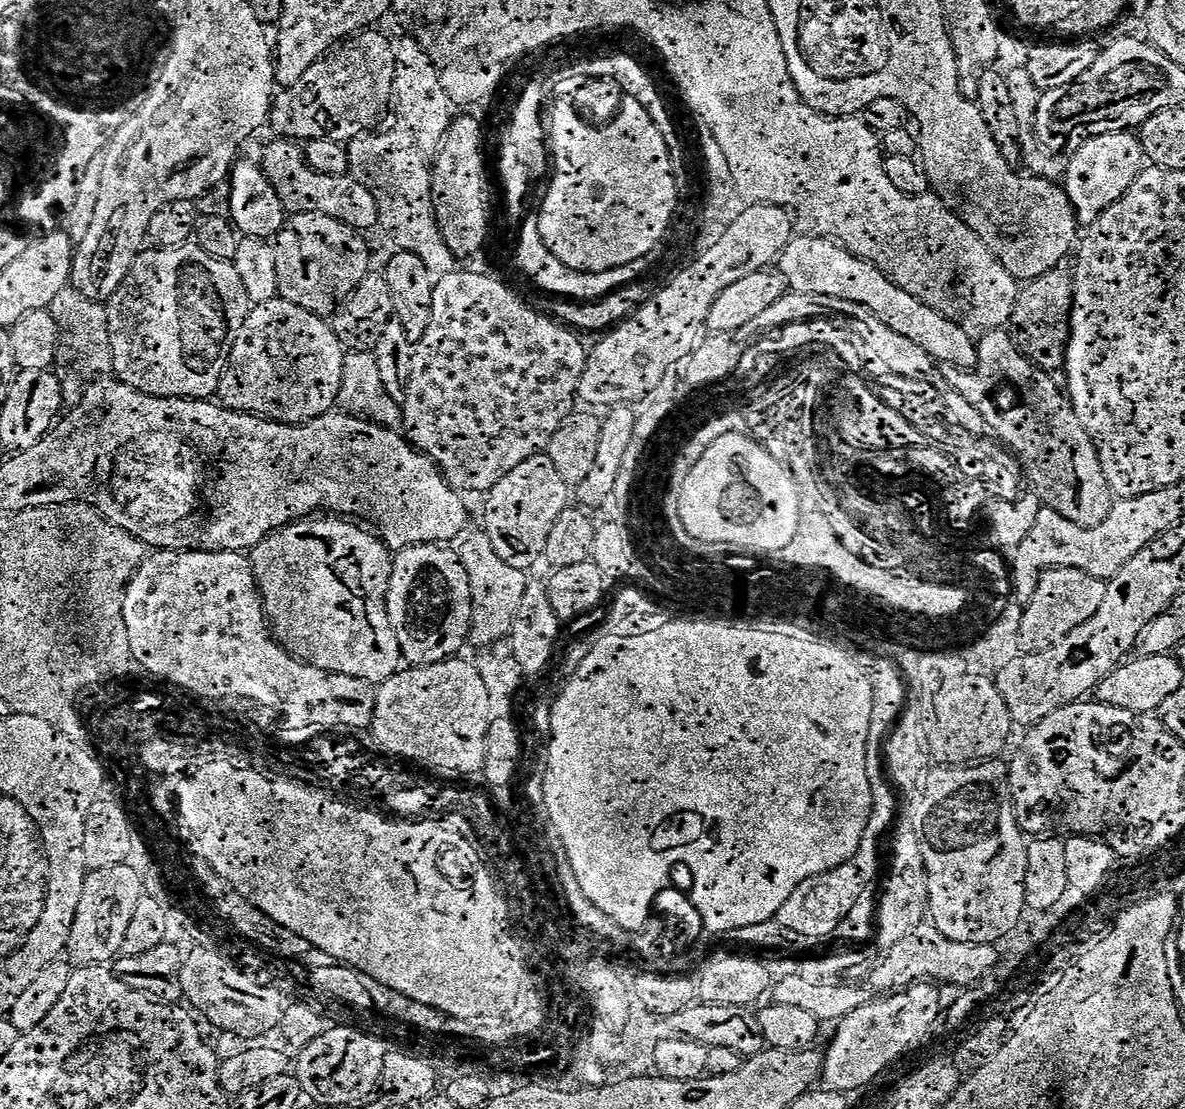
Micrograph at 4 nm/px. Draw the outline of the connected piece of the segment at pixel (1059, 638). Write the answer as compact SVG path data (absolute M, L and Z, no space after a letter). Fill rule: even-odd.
M1052 568L1040 575L1033 598L1026 604L1024 617L1018 620L1020 646L1025 653L1047 652L1050 648L1063 645L1064 639L1094 614L1106 598L1107 583L1082 570ZM1060 578L1060 582L1058 582Z

